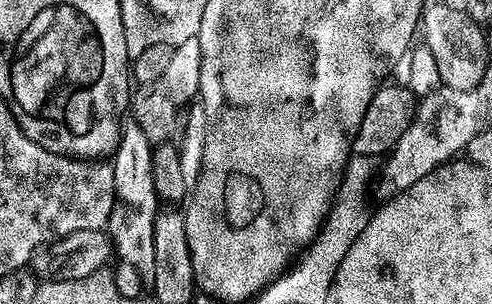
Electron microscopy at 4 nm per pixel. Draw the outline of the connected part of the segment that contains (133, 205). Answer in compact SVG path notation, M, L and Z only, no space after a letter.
M131 117L121 124L121 136L111 162L115 177L115 205L109 218L107 234L113 243L116 258L127 265L135 265L139 273L151 277L155 273L155 217L159 200L155 181L151 177L151 157L154 144L147 141L143 129Z

